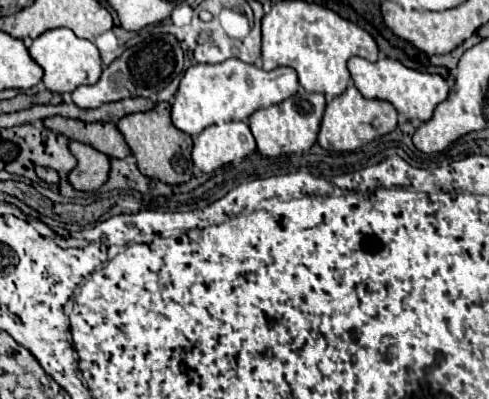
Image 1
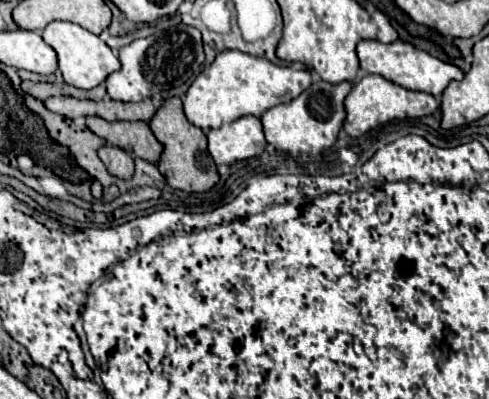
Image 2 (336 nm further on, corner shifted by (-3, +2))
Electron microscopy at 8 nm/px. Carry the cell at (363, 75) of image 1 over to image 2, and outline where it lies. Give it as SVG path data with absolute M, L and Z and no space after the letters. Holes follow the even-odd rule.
M362 40L358 44L358 58L360 58L360 68L364 68L370 74L380 74L386 80L392 80L408 90L420 90L420 92L428 92L436 98L442 96L444 88L448 86L450 80L462 80L464 72L448 62L442 62L434 56L430 56L424 50L418 50L416 46L412 46L410 42L390 42L390 44L382 44L378 40Z

